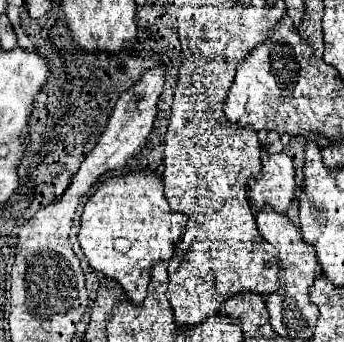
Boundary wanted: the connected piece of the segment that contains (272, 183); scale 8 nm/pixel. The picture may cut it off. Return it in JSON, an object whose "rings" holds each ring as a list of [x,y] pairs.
{"rings":[[[264,149],[261,163],[262,177],[260,179],[252,178],[248,182],[248,195],[252,212],[255,215],[268,203],[276,211],[286,213],[286,209],[290,207],[290,203],[296,197],[292,159],[286,153],[270,155]]]}

